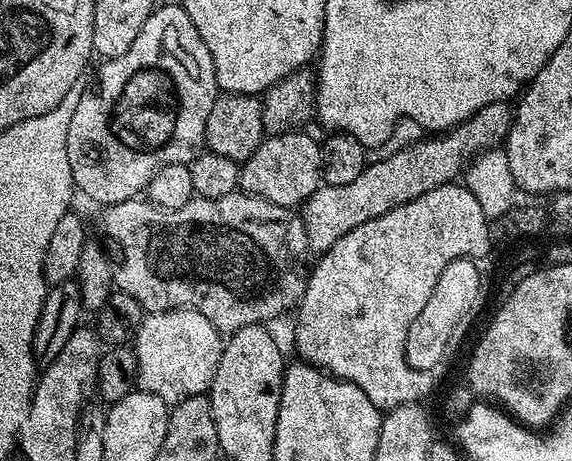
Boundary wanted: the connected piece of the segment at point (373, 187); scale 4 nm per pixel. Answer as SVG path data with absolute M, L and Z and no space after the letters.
M506 102L488 104L453 130L423 137L395 154L379 157L379 162L371 161L364 172L348 184L323 184L300 207L307 244L315 252L332 248L332 244L336 244L340 236L348 236L352 228L360 228L360 224L368 224L368 220L376 220L376 216L384 216L384 212L392 212L392 208L400 208L400 204L408 204L416 200L416 196L432 192L432 188L451 185L457 179L454 177L457 174L459 177L475 156L505 143L512 121L512 110L508 107Z

